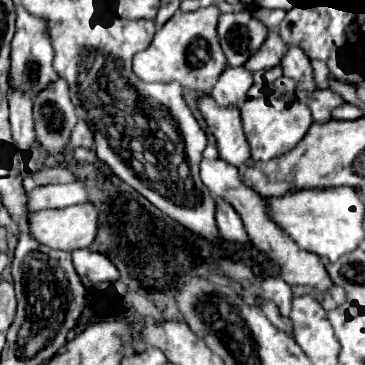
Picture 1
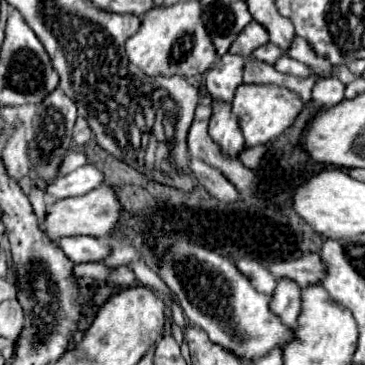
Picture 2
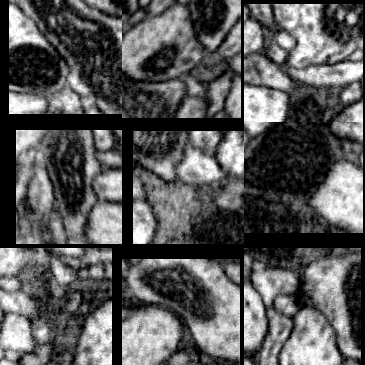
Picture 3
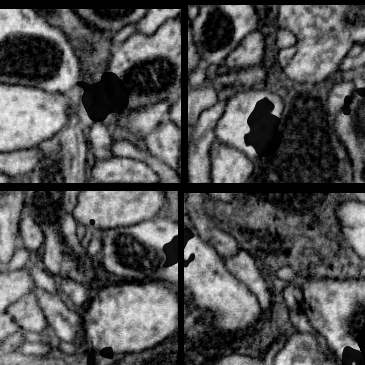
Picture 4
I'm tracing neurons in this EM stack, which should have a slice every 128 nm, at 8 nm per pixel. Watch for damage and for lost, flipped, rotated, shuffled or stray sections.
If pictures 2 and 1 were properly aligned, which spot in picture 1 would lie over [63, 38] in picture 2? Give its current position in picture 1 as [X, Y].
[70, 46]

